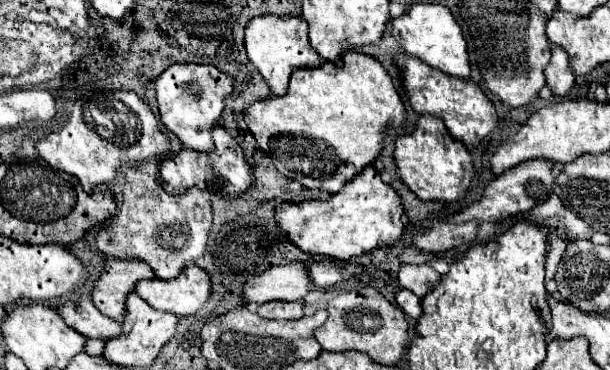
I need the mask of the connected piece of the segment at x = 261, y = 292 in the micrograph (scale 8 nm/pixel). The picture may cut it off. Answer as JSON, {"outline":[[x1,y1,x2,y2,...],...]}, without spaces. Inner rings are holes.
{"outline":[[290,262,272,266,242,286,246,304,262,304,270,300,302,300,310,290,310,278,304,264]]}

